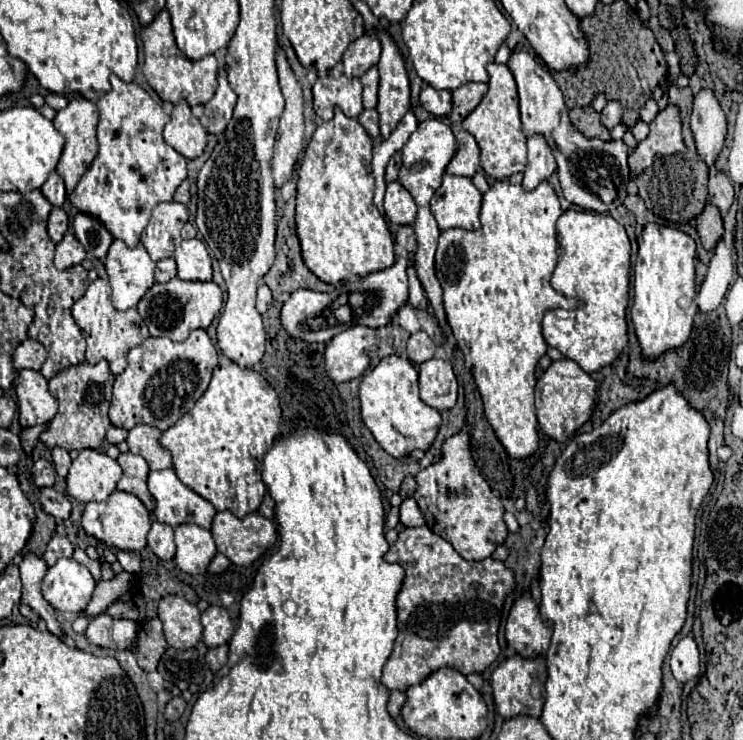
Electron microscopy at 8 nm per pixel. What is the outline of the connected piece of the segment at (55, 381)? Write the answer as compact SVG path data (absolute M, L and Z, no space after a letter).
M99 361L95 365L79 363L75 367L67 367L59 375L49 381L49 391L59 401L59 411L51 419L49 429L41 435L41 441L53 449L63 447L67 451L83 451L83 449L99 449L105 441L105 433L111 427L107 417L109 403L111 403L111 389L113 389L113 373L107 361Z

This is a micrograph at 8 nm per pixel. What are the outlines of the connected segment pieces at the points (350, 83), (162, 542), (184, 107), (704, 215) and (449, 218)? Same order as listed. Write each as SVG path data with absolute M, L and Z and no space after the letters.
M319 77L313 85L315 113L327 121L333 117L333 107L339 105L347 117L359 117L361 105L361 81L355 77Z
M155 521L151 525L149 537L147 537L147 545L151 547L151 551L159 557L159 559L173 559L175 557L175 541L173 541L173 527Z
M179 101L179 105L175 105L163 135L165 143L179 151L185 159L199 157L207 143L207 133L201 127L199 119L191 113L187 101Z
M707 203L703 207L703 211L699 213L699 217L695 219L701 243L705 249L713 249L717 245L717 241L723 237L723 223L721 223L721 213L719 209L715 209L715 205Z
M443 175L441 187L431 197L431 213L441 231L445 229L479 229L479 209L483 195L469 177Z

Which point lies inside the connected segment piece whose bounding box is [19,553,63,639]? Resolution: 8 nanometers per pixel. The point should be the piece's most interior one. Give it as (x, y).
(33, 569)

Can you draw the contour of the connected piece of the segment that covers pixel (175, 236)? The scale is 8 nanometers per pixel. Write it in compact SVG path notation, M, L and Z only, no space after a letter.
M177 201L159 203L153 217L141 235L141 245L153 261L173 257L175 247L181 243L181 229L187 223L187 207Z

